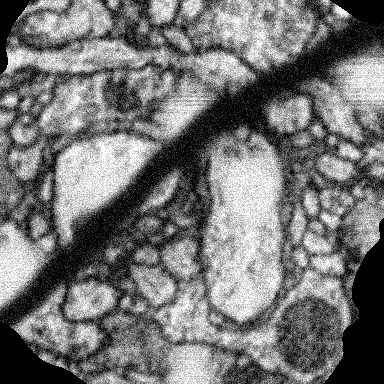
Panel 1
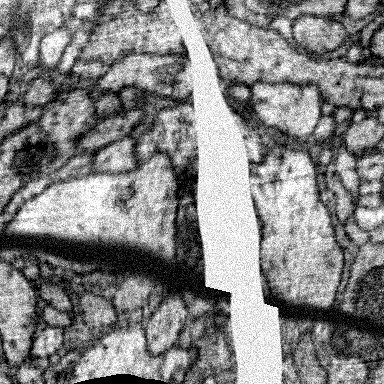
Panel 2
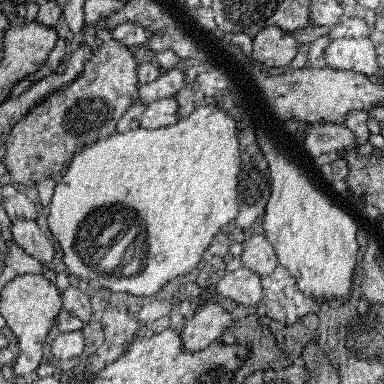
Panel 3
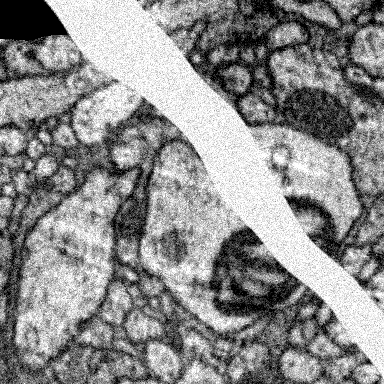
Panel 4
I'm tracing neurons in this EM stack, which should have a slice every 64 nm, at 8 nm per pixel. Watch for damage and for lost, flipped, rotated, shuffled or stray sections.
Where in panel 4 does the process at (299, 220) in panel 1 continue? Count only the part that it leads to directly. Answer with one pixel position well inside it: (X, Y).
(63, 182)

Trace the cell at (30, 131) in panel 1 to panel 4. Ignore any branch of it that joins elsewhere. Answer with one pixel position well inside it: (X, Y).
(379, 219)

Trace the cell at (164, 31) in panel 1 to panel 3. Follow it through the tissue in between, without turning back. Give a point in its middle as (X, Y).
(128, 35)

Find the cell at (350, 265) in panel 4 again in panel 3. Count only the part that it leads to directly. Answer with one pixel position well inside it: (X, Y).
(24, 232)

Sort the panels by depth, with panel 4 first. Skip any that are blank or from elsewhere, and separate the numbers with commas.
4, 3, 2, 1

